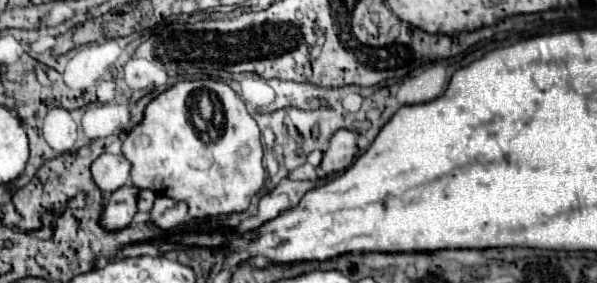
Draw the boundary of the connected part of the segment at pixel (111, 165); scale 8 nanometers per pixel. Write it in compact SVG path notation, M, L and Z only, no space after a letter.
M103 153L93 163L93 179L103 193L113 193L115 189L129 183L131 163L123 155L109 155Z

